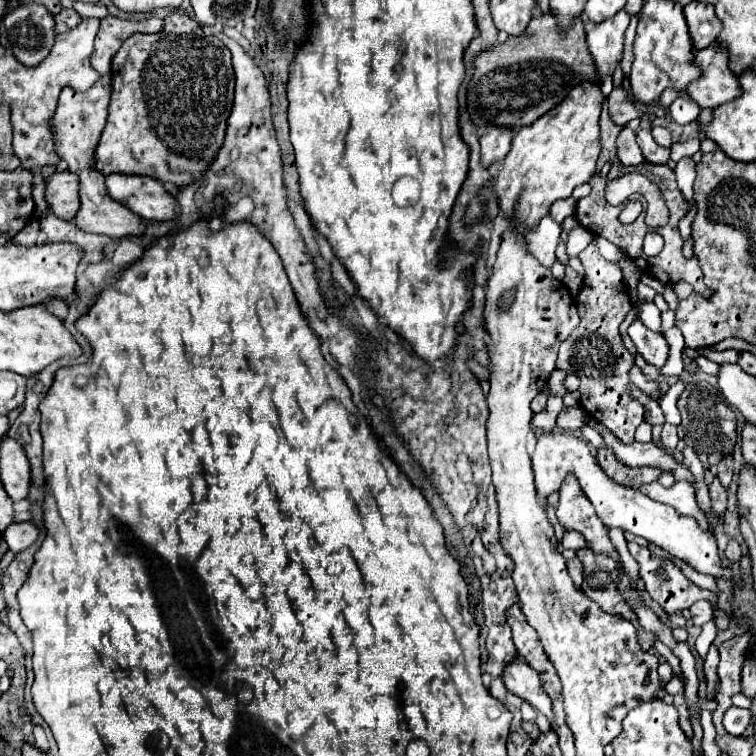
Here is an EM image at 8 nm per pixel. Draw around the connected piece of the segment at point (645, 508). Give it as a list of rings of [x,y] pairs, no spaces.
[[[545,433],[537,439],[535,453],[531,457],[533,473],[535,473],[535,487],[539,497],[547,497],[553,491],[559,491],[563,479],[569,473],[575,473],[587,499],[593,503],[595,511],[599,513],[599,519],[607,527],[621,527],[623,531],[629,531],[633,535],[645,537],[647,541],[663,547],[667,553],[679,557],[681,561],[689,563],[699,573],[711,575],[715,579],[731,579],[731,571],[723,567],[721,557],[717,553],[717,541],[711,531],[701,531],[697,521],[691,517],[679,515],[673,507],[657,503],[643,495],[639,489],[623,487],[615,481],[611,481],[601,469],[595,457],[589,451],[589,445],[573,435],[567,433]]]

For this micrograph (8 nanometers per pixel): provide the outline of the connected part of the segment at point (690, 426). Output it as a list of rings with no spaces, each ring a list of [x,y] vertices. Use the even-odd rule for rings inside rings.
[[[691,381],[687,383],[687,389],[683,391],[679,403],[677,403],[679,411],[681,411],[681,427],[685,431],[683,441],[695,449],[695,453],[699,455],[703,467],[713,467],[721,461],[723,453],[731,453],[735,447],[735,439],[737,439],[737,419],[733,409],[719,397],[719,389],[705,383],[705,381]]]

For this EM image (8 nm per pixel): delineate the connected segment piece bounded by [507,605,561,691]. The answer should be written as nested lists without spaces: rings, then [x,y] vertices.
[[[513,605],[511,613],[507,613],[507,623],[513,629],[513,643],[519,649],[519,655],[539,673],[543,689],[545,691],[561,691],[561,681],[555,673],[553,663],[549,661],[549,657],[543,651],[537,631],[527,623],[523,611],[517,605]]]

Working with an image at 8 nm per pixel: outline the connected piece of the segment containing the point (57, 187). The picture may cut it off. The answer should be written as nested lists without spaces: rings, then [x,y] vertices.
[[[55,171],[53,175],[45,177],[45,201],[49,205],[49,211],[65,221],[71,221],[77,213],[79,205],[79,177],[75,177],[69,171]]]

